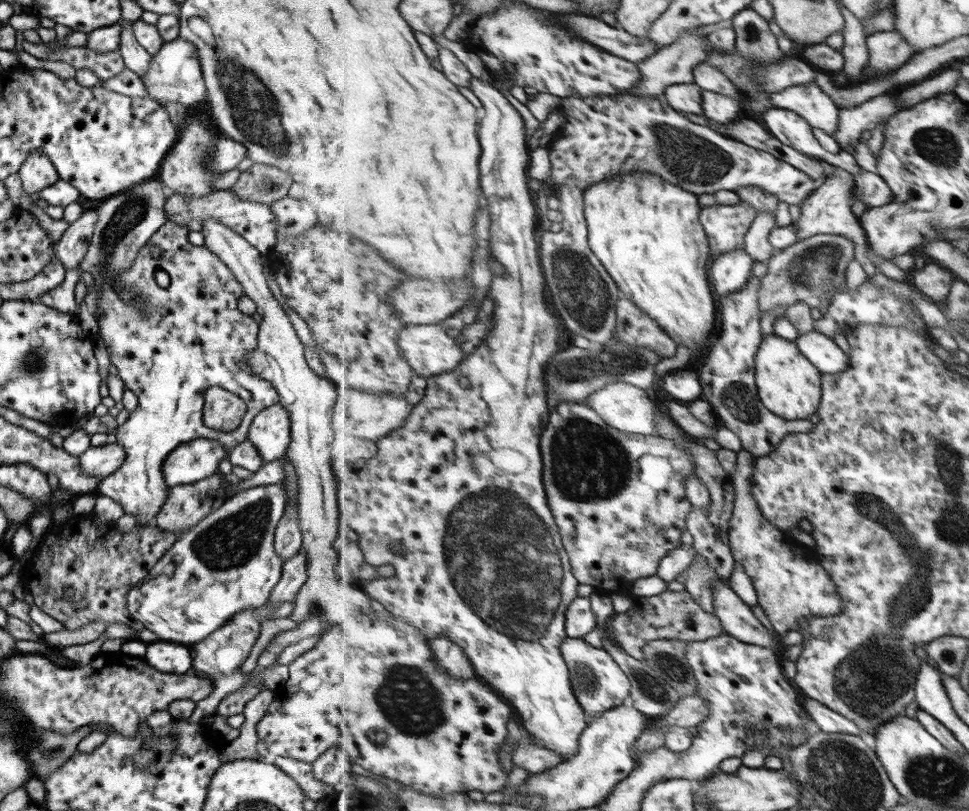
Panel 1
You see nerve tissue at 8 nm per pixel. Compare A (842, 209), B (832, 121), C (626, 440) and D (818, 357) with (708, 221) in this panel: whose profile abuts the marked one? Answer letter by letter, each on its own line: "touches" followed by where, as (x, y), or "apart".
A: apart
B: apart
C: apart
D: apart

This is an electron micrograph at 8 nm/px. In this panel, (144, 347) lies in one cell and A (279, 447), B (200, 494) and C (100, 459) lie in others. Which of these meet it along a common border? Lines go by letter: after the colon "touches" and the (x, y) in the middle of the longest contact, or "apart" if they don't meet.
A: touches (254, 415)
B: touches (161, 506)
C: touches (120, 463)

